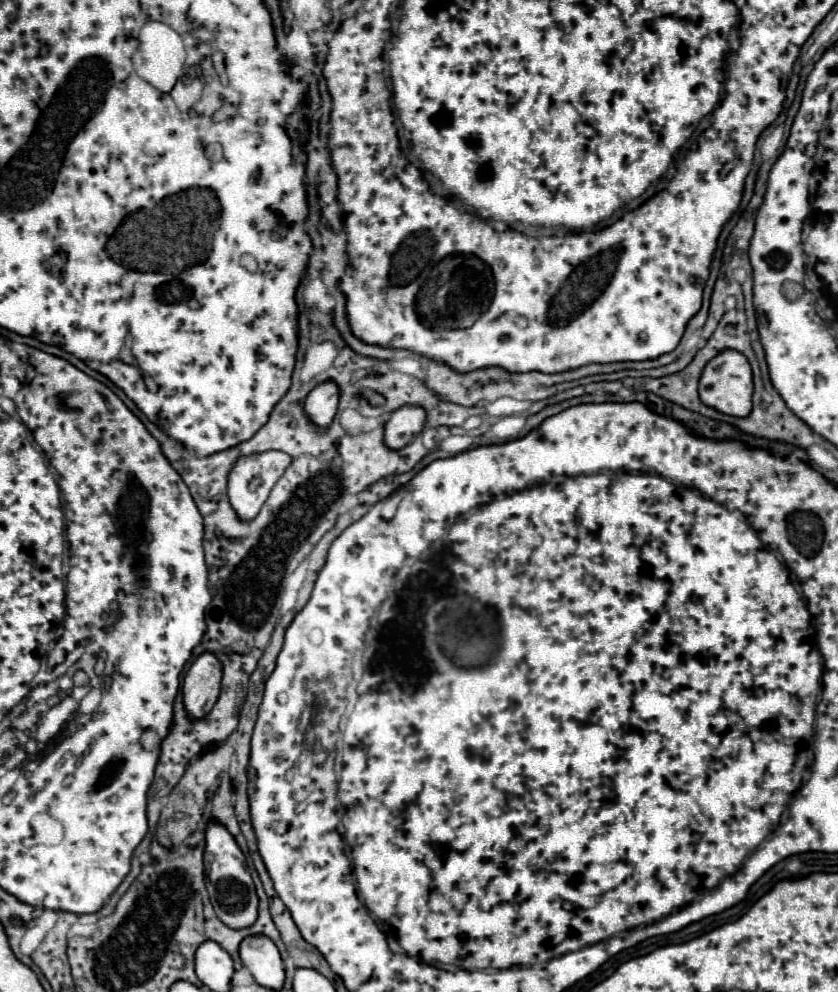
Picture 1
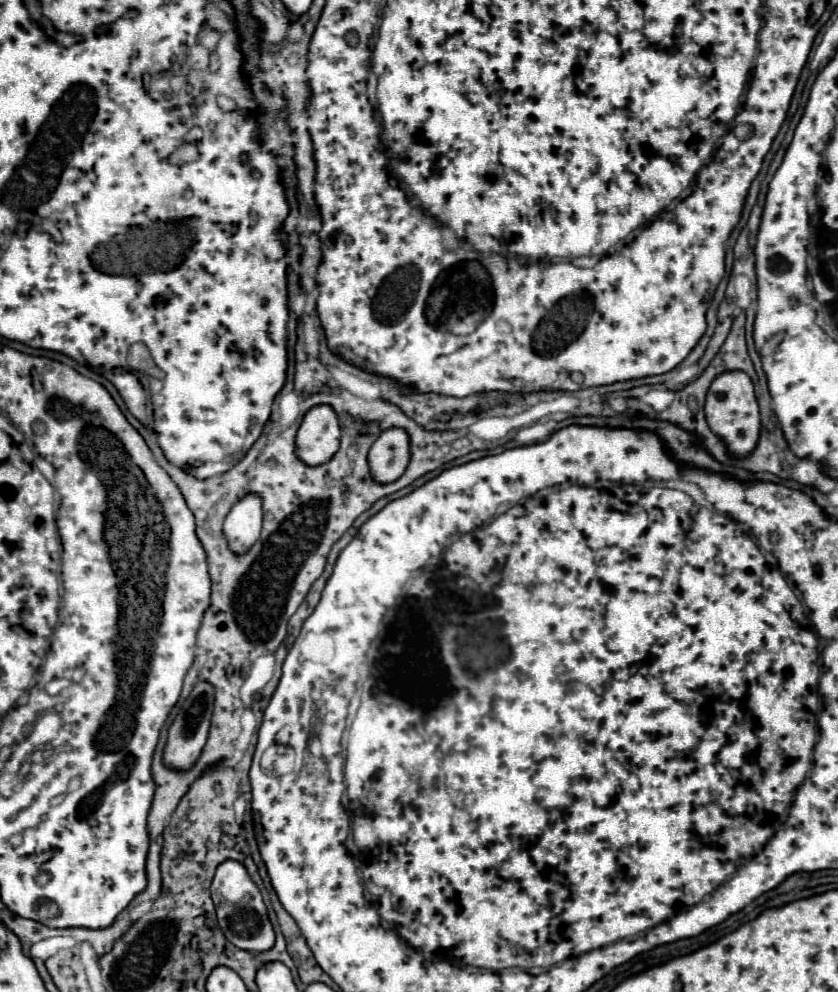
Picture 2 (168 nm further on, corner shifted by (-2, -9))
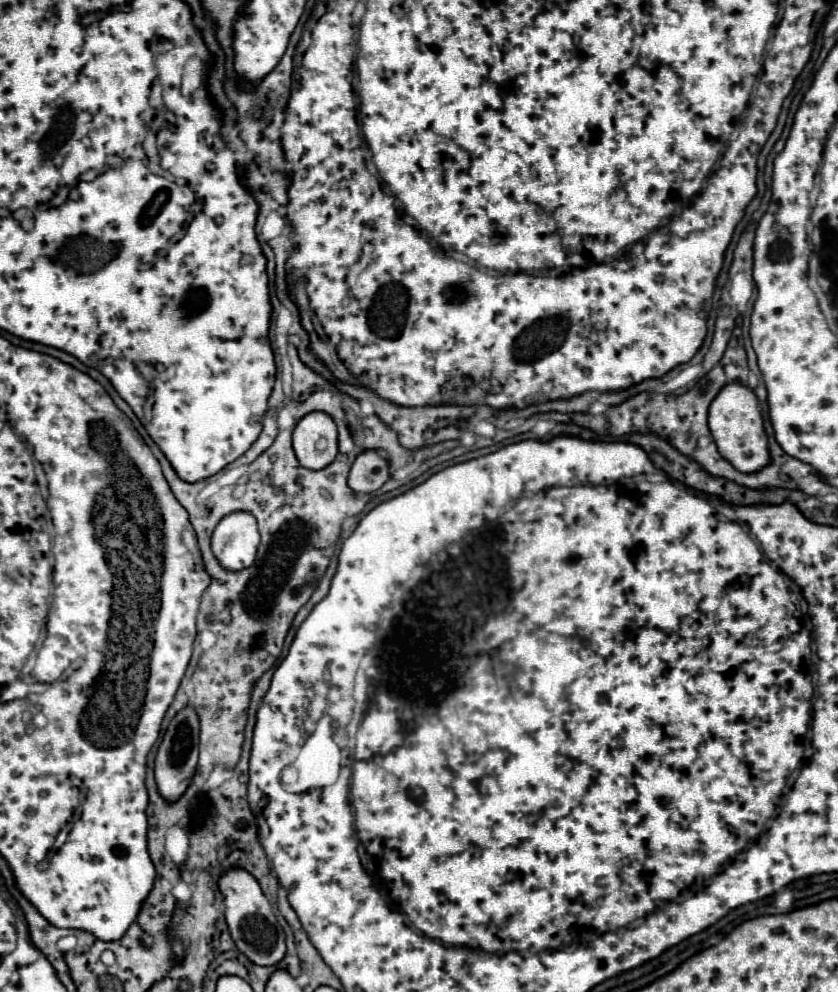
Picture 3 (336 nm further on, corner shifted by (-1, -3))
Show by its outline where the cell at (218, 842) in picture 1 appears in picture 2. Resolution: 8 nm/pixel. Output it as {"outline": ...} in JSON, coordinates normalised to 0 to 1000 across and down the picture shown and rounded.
{"outline":[[[268,868],[259,874],[259,880],[257,880],[257,886],[252,892],[252,904],[259,914],[261,934],[268,941],[271,949],[276,949],[280,955],[300,959],[300,961],[314,961],[314,959],[326,957],[328,939],[323,934],[311,898],[300,888],[295,876],[285,868]]]}

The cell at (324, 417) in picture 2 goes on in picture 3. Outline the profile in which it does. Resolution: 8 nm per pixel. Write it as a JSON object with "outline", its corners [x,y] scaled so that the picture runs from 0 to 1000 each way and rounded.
{"outline":[[[372,414],[363,418],[348,441],[351,457],[360,471],[384,473],[403,459],[403,432],[391,416]]]}

